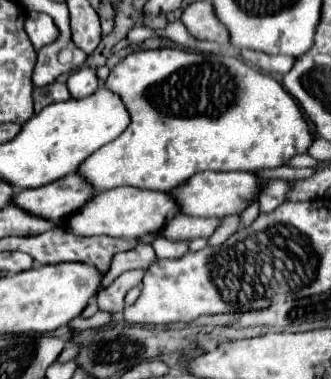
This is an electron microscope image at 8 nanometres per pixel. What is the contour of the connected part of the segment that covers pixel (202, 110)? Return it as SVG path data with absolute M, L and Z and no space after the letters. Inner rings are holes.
M160 48L160 50L142 50L142 52L134 52L128 54L124 60L120 60L110 76L104 82L104 88L108 88L110 92L114 92L116 96L120 96L120 100L124 102L124 106L128 108L130 114L130 124L128 128L110 144L106 144L104 148L98 148L92 156L88 156L84 160L84 164L80 164L80 168L76 172L80 172L80 176L84 176L94 192L100 190L110 190L116 186L136 186L136 188L144 188L144 190L156 190L156 192L170 192L172 188L180 186L182 182L186 182L190 176L204 172L204 170L214 170L214 172L248 172L248 170L256 170L256 168L274 168L274 166L282 166L284 160L292 158L294 154L304 154L312 142L312 134L308 130L308 124L296 104L296 100L270 76L264 74L252 66L246 66L244 60L230 56L230 54L202 54L202 52L186 52L180 48Z

